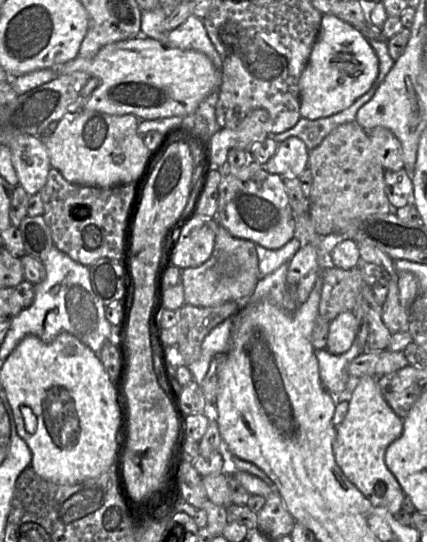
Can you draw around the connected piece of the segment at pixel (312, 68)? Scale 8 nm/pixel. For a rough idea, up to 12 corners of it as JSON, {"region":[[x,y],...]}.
{"region":[[322,16],[299,80],[302,118],[335,115],[370,90],[369,40]]}

